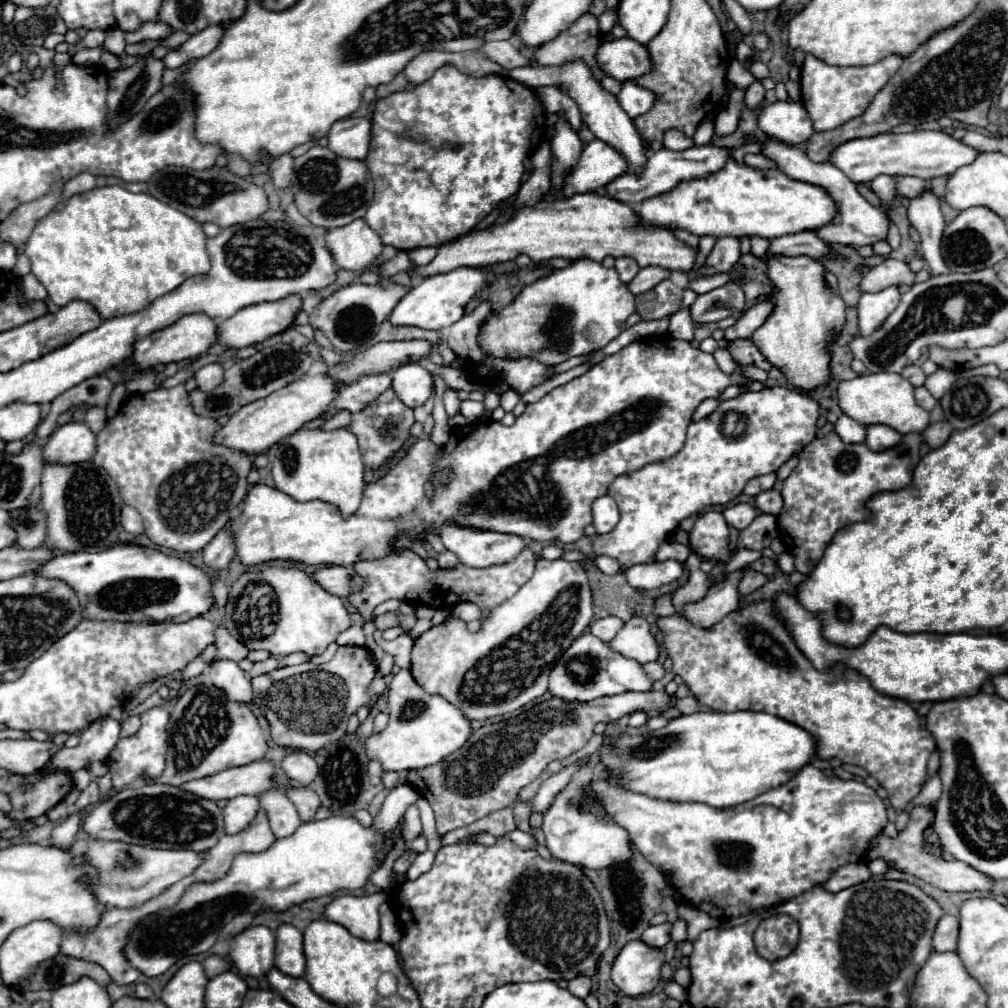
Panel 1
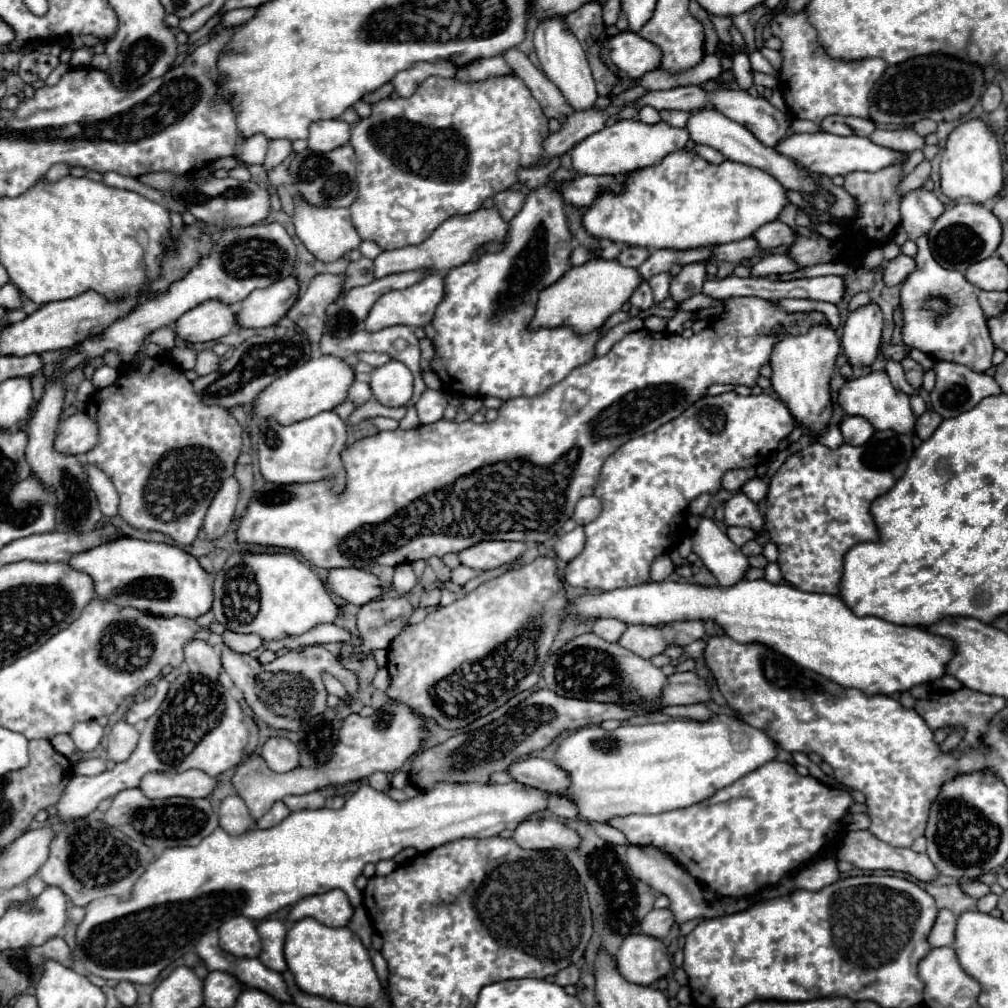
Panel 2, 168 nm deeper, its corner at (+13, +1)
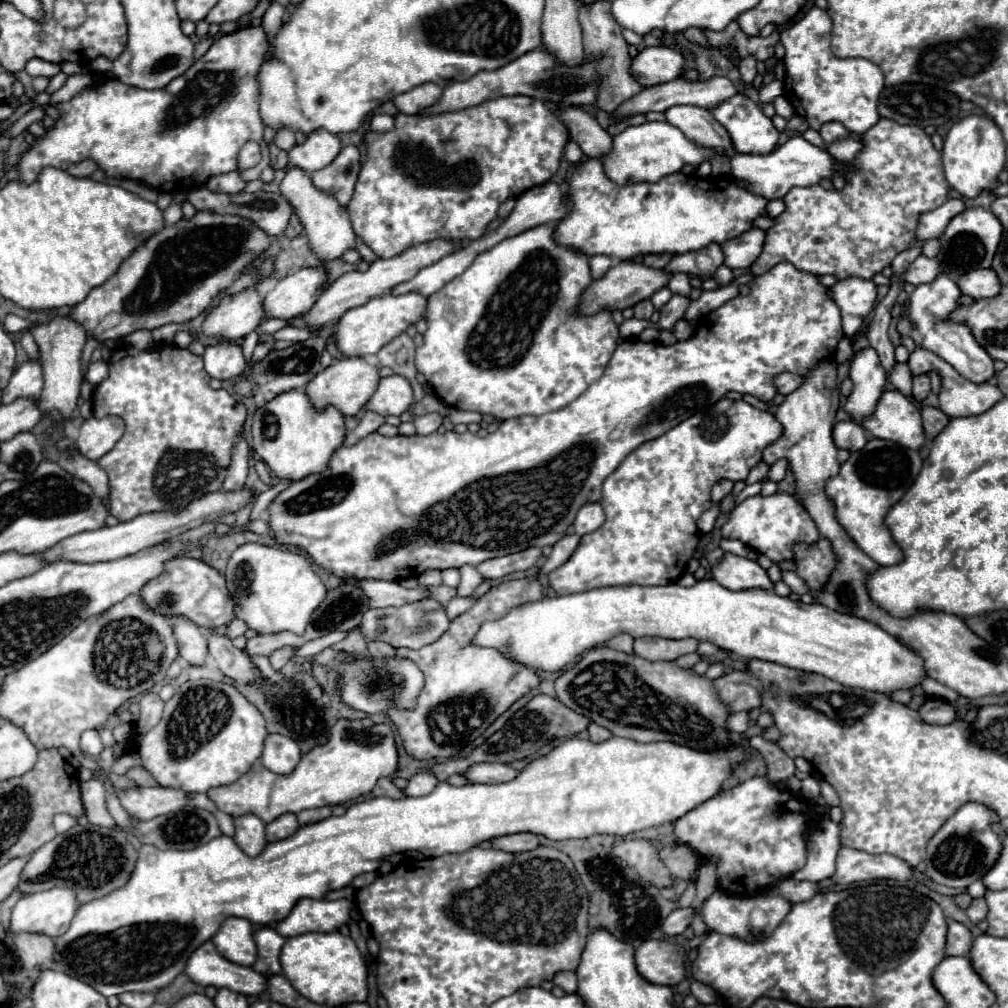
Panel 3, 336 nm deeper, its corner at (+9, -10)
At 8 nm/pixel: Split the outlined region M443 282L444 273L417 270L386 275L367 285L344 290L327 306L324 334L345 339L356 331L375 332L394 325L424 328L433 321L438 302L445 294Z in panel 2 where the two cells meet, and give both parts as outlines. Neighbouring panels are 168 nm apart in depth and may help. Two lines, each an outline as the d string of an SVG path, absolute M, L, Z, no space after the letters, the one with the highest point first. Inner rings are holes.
M425 270L395 273L393 275L386 275L386 277L376 278L372 283L367 285L344 290L335 301L327 306L324 334L329 334L329 336L339 339L345 339L349 337L349 335L356 333L356 331L364 330L366 317L369 316L369 310L371 310L382 295L389 293L389 291L411 287L411 285L415 285L419 281L424 280L424 277L428 276L428 274L428 271Z
M430 272L428 276L424 277L424 280L411 285L411 287L385 293L385 295L382 295L376 301L371 310L369 310L364 330L375 332L386 327L394 327L394 325L407 325L416 329L430 325L438 307L438 302L442 301L442 296L445 294L445 284L443 282L444 273Z

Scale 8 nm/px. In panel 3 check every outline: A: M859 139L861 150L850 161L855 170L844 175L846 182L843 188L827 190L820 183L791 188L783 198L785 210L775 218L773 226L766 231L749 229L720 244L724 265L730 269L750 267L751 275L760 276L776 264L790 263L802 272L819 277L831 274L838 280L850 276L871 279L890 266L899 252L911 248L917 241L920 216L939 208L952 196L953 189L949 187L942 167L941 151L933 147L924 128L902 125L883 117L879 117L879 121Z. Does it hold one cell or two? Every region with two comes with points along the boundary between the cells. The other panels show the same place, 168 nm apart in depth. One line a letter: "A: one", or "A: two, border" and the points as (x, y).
A: two, border (765, 231), (761, 251), (750, 266)

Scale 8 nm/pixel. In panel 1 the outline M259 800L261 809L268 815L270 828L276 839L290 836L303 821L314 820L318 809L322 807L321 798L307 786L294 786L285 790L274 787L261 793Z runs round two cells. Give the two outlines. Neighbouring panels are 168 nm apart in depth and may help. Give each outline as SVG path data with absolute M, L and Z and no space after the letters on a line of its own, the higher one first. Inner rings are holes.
M294 786L286 788L284 791L286 796L288 796L294 803L294 806L296 806L297 815L300 819L304 822L315 819L315 815L318 809L322 807L322 803L321 798L319 798L314 790L307 786Z
M270 789L259 795L261 809L268 815L270 828L277 838L285 838L296 831L303 822L297 815L296 806L283 789Z

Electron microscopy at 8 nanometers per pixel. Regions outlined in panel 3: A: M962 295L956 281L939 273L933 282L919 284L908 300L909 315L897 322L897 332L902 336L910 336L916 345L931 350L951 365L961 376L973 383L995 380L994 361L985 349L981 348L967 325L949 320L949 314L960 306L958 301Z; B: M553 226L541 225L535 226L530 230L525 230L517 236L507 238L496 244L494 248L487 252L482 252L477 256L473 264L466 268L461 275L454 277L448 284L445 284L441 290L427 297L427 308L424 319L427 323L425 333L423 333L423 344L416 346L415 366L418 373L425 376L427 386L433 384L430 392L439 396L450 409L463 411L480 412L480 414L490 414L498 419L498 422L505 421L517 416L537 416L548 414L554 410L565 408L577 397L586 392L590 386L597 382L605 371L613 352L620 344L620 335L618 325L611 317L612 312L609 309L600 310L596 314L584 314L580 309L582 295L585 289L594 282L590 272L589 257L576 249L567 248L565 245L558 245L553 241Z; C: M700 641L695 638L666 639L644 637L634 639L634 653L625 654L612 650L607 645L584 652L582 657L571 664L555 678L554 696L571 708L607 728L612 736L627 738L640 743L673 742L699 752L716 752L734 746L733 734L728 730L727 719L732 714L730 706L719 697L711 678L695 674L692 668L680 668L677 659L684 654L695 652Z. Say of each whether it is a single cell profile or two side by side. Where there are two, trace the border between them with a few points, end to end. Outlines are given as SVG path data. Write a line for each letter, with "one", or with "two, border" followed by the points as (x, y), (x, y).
A: one
B: one
C: two, border (633, 653), (651, 660), (673, 659), (675, 661)

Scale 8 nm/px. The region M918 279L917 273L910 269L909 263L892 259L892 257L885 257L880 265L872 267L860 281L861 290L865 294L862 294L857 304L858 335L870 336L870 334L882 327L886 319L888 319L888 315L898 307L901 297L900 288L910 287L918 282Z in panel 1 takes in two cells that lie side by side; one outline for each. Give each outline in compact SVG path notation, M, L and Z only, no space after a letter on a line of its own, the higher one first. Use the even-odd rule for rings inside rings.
M885 257L880 265L872 267L860 281L861 290L875 293L896 286L907 288L918 282L917 273L910 269L909 263Z
M890 286L881 292L862 294L857 304L858 335L870 336L882 327L888 315L898 307L900 297L900 288L896 286Z

